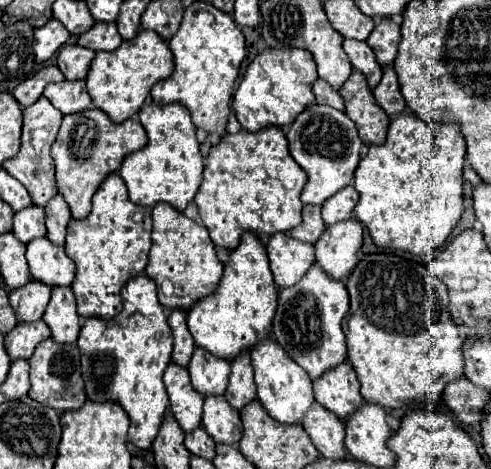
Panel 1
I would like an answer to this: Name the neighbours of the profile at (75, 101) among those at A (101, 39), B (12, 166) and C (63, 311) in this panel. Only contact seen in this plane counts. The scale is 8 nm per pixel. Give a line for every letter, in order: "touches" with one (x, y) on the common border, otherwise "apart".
A: apart
B: touches (53, 104)
C: apart

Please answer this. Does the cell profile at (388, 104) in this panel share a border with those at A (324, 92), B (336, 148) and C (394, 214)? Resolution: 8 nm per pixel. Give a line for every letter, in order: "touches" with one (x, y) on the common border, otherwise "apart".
A: apart
B: apart
C: touches (398, 114)

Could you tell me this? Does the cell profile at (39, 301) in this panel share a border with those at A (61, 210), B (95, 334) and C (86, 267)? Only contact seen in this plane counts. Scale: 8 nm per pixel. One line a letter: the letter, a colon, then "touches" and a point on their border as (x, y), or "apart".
A: apart
B: apart
C: apart

